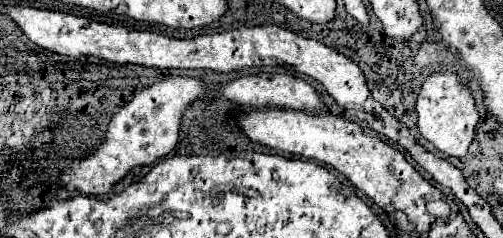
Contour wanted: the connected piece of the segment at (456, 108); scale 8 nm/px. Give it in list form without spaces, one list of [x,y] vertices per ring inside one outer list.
[[[432,73],[418,93],[416,112],[417,127],[421,135],[424,135],[434,147],[438,147],[446,155],[458,158],[467,154],[480,115],[476,111],[474,97],[460,83],[456,73]]]

